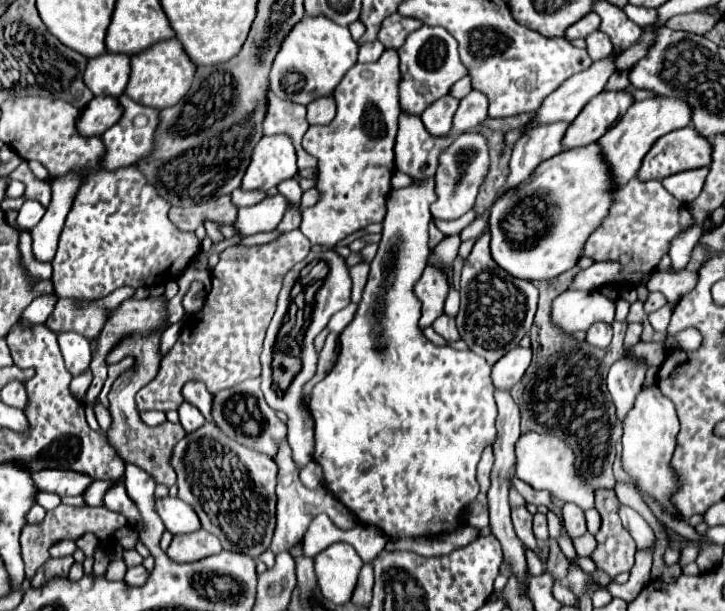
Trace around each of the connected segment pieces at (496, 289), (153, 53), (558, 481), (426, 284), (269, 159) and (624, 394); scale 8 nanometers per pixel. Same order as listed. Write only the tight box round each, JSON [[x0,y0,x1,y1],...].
[[457,233,537,365],[125,37,197,109],[515,433,595,509],[415,265,449,329],[243,135,297,191],[606,359,647,421]]

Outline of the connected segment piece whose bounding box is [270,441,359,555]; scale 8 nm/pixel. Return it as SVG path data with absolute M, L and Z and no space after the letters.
M283 441L279 445L279 453L277 453L275 461L279 465L279 475L277 475L277 529L275 529L270 546L275 555L289 551L291 547L295 547L295 543L301 543L311 521L319 513L327 513L329 519L333 521L333 525L339 529L353 529L359 524L355 515L351 515L351 511L345 509L343 503L339 503L339 499L335 499L335 495L331 495L327 489L307 489L299 481L299 473L297 473L293 459L291 459L291 447L287 441Z

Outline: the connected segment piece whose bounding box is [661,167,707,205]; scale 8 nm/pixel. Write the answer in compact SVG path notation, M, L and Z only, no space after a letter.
M707 167L691 169L685 173L675 173L667 179L663 179L661 183L673 197L677 197L681 203L689 205L701 193L705 177L707 177Z

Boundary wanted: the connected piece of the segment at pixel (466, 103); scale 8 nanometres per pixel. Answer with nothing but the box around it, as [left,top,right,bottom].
[448,91,487,136]

